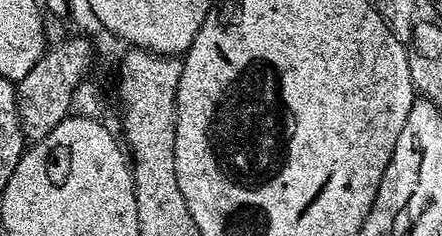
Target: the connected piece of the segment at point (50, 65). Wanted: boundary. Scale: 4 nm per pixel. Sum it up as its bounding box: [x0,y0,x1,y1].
[16,37,94,144]

